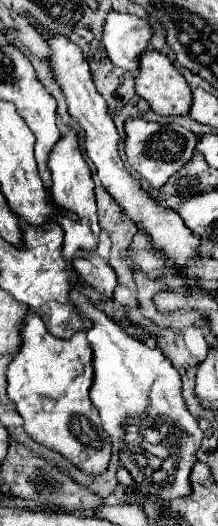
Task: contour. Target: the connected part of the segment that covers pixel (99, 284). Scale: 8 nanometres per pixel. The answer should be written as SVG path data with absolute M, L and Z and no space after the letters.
M97 254L79 256L75 260L75 270L85 280L87 286L95 288L97 292L101 292L107 298L113 296L113 290L117 286L117 274L101 256Z

